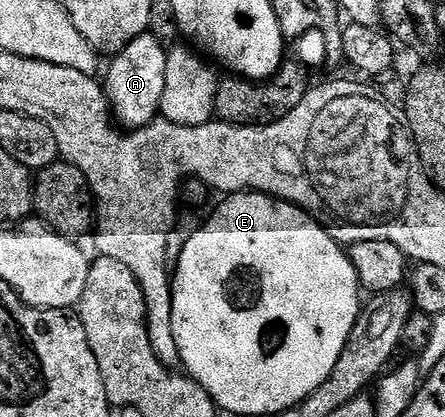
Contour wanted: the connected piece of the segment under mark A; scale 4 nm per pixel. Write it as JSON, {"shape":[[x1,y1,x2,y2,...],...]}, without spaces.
{"shape":[[144,34,129,42,112,60,105,79,107,102,114,119,124,129,144,128,160,115,161,94,165,94,165,62,168,49,157,38]]}

